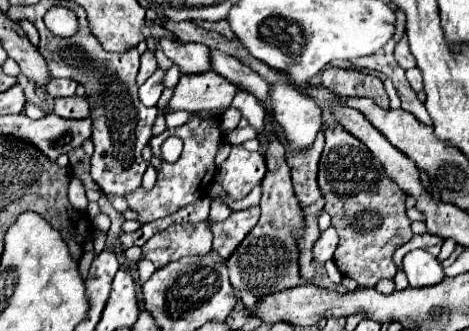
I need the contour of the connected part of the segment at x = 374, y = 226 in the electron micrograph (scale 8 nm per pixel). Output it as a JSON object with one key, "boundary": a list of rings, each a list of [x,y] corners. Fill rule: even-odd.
{"boundary":[[[326,127],[326,145],[318,163],[318,185],[326,199],[324,209],[332,217],[340,243],[334,263],[342,275],[358,281],[360,287],[374,287],[382,277],[394,277],[394,251],[412,237],[410,219],[406,217],[406,193],[380,171],[380,161],[342,127]]]}

